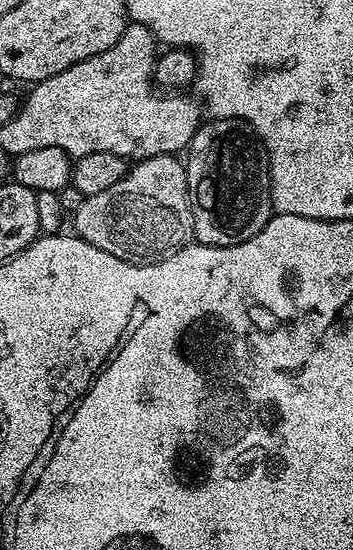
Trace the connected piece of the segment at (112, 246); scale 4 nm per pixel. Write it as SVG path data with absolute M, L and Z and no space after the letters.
M174 155L138 160L117 185L86 196L73 219L74 234L121 261L137 264L165 261L193 239L187 168Z

